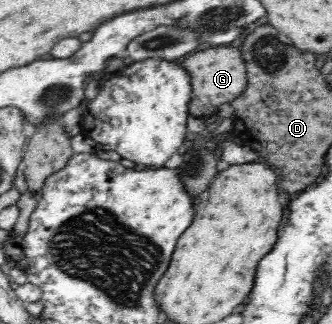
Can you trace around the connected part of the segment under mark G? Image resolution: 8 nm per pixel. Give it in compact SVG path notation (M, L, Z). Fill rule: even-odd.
M237 45L215 46L206 50L197 50L193 56L179 61L180 67L189 75L191 85L191 100L188 105L188 114L198 119L215 116L219 106L231 103L246 85L245 63L238 53Z

